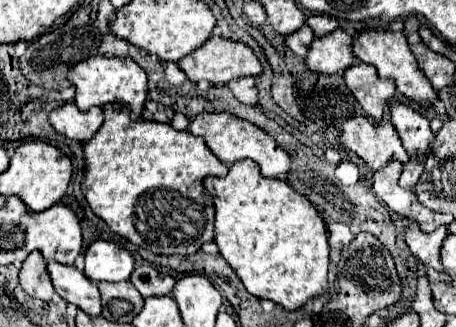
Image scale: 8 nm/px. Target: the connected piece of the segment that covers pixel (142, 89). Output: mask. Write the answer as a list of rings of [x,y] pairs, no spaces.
[[[128,56],[124,58],[88,58],[80,64],[76,64],[70,72],[68,72],[68,80],[76,86],[76,106],[84,112],[92,106],[104,106],[110,102],[120,102],[124,106],[130,108],[132,118],[140,120],[142,118],[142,110],[148,98],[148,78],[146,72]]]

